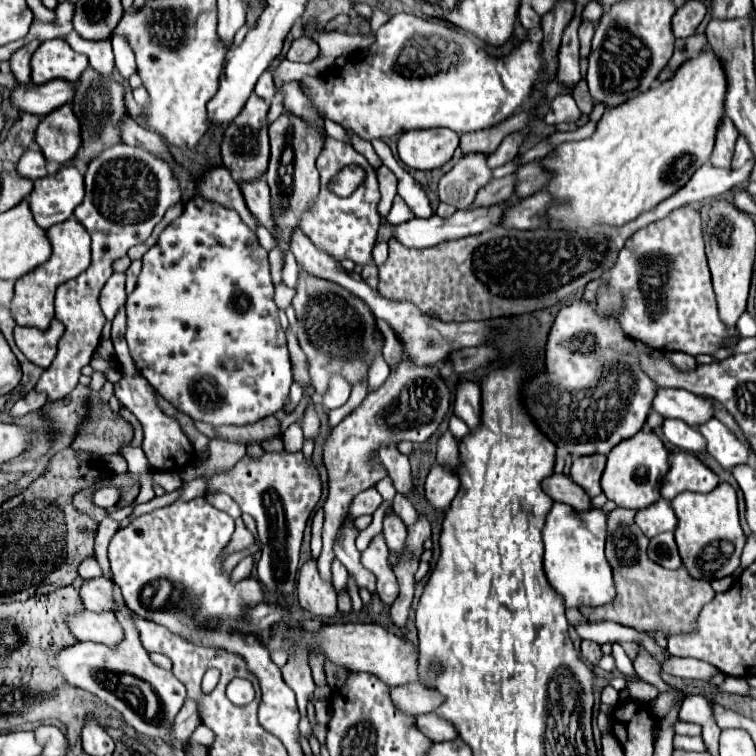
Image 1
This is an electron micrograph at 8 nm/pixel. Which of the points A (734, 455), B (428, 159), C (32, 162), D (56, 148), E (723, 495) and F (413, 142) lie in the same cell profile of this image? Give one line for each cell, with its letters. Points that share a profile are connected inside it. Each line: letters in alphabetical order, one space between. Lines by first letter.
A
B F
C
D
E

